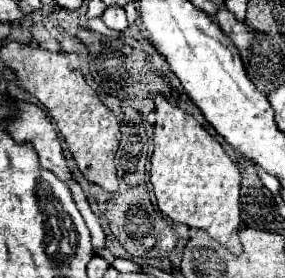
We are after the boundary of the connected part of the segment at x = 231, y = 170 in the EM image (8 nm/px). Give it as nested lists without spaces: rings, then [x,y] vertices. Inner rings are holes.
[[[164,96],[154,98],[154,152],[150,184],[156,194],[158,208],[176,224],[202,228],[210,238],[218,240],[232,254],[242,254],[238,240],[240,220],[240,170],[224,152],[222,144],[212,138],[194,116],[172,106]]]

